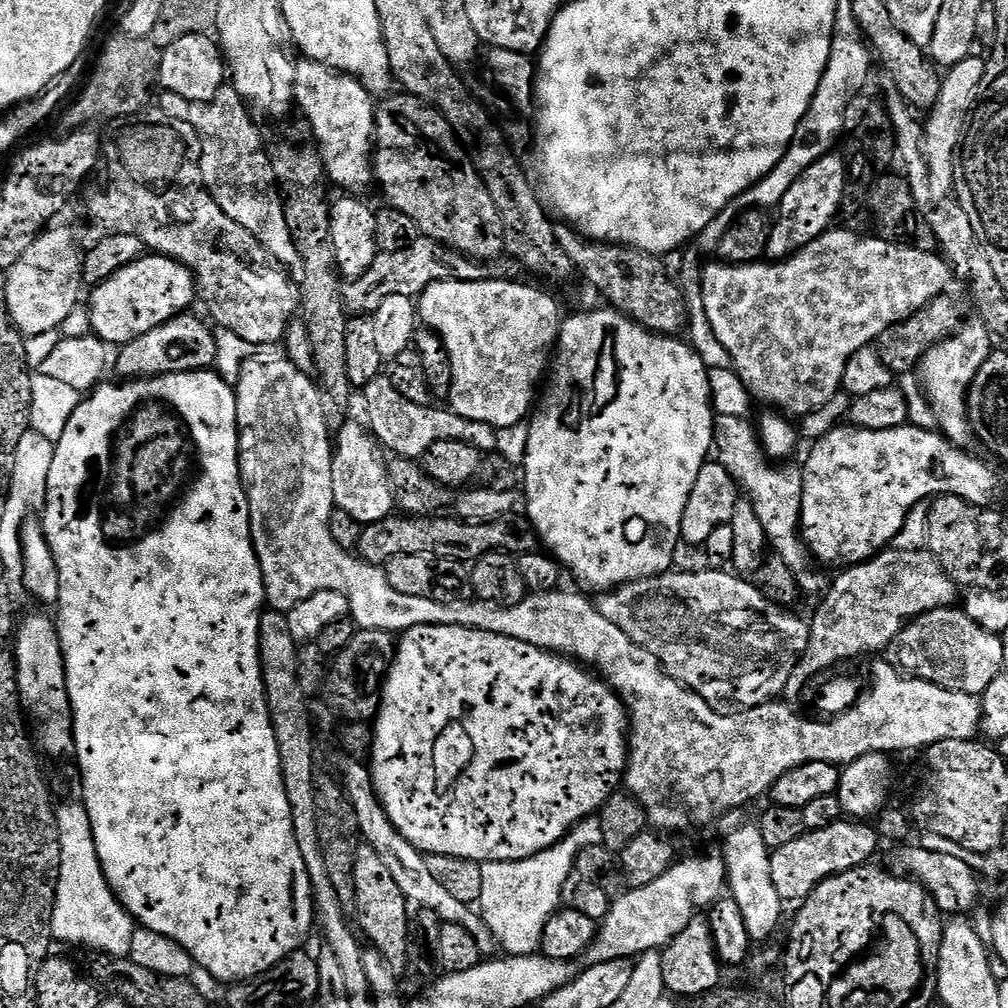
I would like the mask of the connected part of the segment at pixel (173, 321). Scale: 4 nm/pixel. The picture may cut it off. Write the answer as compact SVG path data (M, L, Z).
M191 311L181 312L180 315L162 322L162 326L154 326L154 330L146 330L138 338L134 338L129 344L123 345L120 352L114 356L114 372L116 368L117 377L129 380L146 380L149 376L165 376L166 374L178 374L179 372L203 372L215 369L218 358L218 346L216 345L216 334L213 325L207 319L199 320L192 316Z

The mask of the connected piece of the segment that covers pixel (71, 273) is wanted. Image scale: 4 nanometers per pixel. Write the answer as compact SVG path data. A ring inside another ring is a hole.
M59 224L45 228L32 243L30 250L26 250L26 254L22 254L22 258L18 258L18 262L14 262L14 266L6 272L8 313L12 325L25 338L56 332L74 306L82 300L82 248L76 245L75 234L66 225Z

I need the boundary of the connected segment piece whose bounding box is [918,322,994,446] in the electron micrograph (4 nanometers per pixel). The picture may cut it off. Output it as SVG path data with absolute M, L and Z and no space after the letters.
M983 322L967 324L965 323L959 331L943 340L941 344L935 344L920 359L918 365L919 381L937 416L939 431L957 446L968 446L968 443L973 443L972 421L968 419L970 399L968 387L970 389L973 387L981 366L988 361L994 351L993 337L989 333L988 325Z

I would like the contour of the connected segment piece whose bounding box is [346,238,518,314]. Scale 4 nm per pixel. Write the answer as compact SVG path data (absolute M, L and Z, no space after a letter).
M421 238L414 242L414 246L406 246L406 250L397 252L377 251L374 262L370 262L370 270L362 274L357 280L351 281L346 292L346 300L355 311L360 314L374 314L386 298L394 298L394 294L402 294L418 298L434 282L443 280L510 280L518 272L517 265L512 262L481 262L472 260L453 248L447 248L442 242Z

